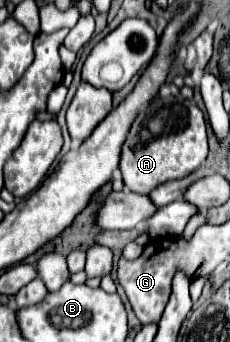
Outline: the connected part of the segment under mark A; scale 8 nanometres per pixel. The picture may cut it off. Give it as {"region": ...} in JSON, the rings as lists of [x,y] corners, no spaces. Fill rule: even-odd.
{"region":[[[156,95],[152,103],[142,107],[136,115],[126,141],[122,145],[120,171],[124,177],[124,187],[134,193],[148,195],[158,185],[184,179],[194,173],[208,155],[206,141],[206,119],[194,101],[182,95]]]}

